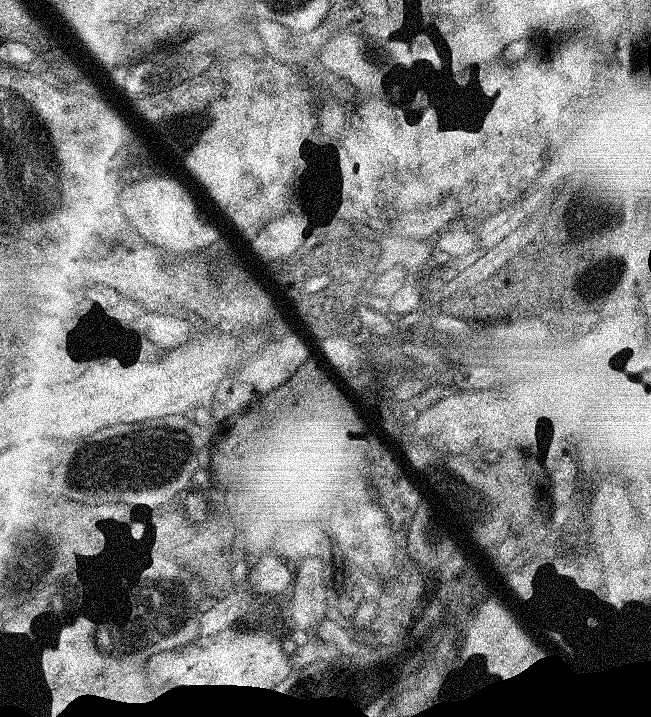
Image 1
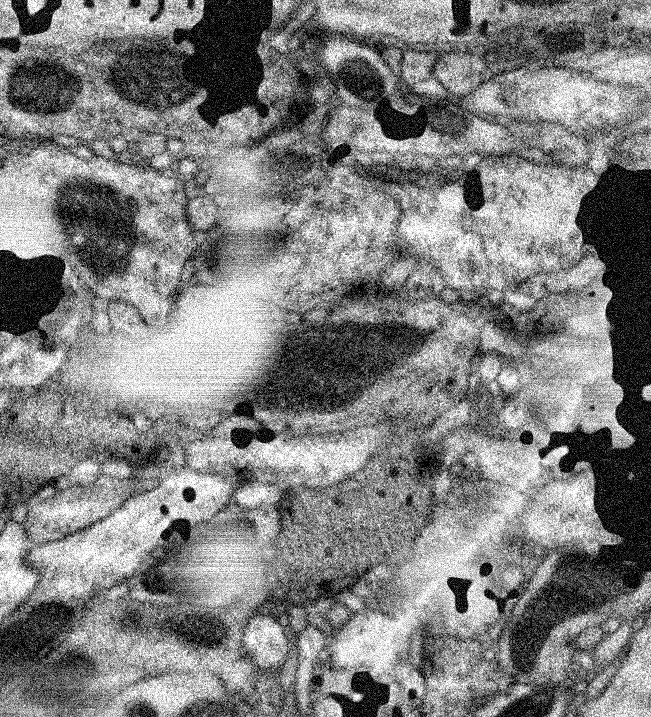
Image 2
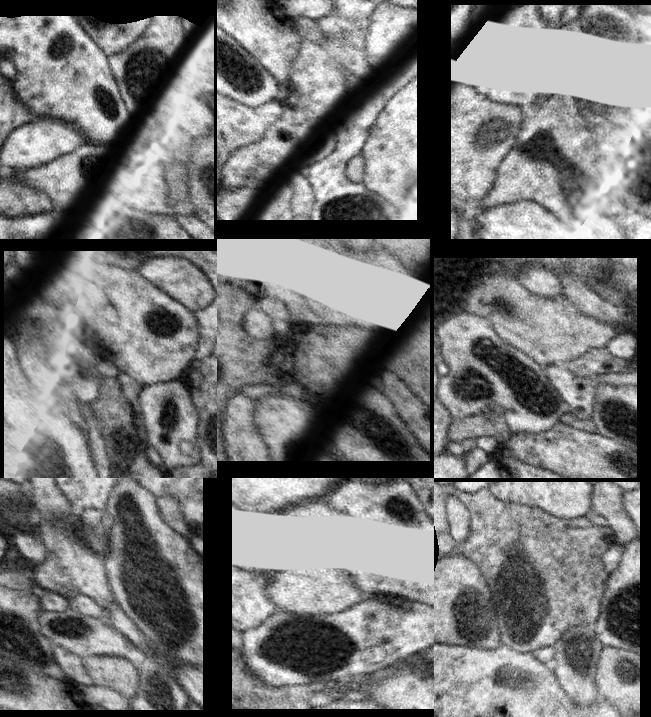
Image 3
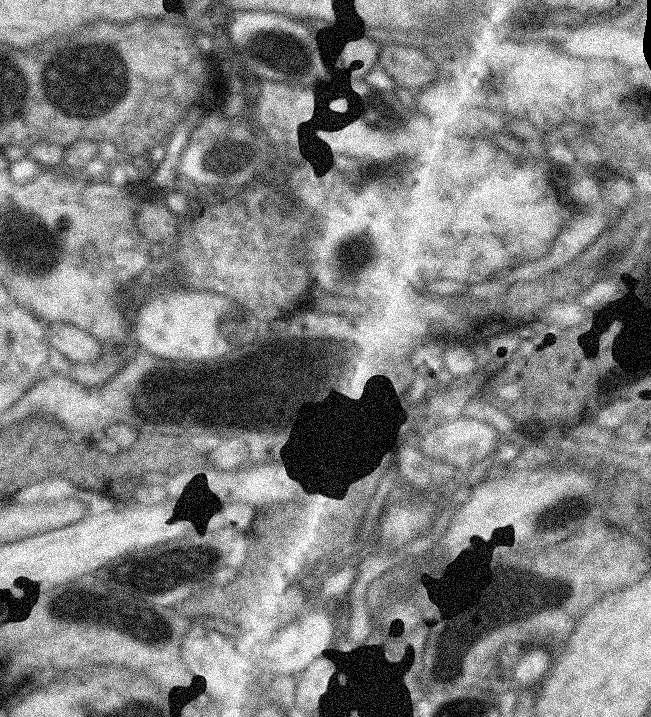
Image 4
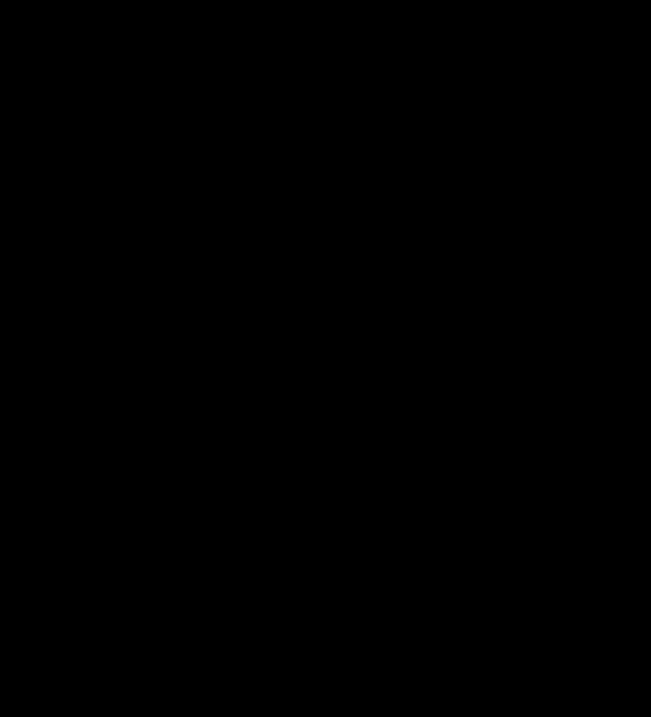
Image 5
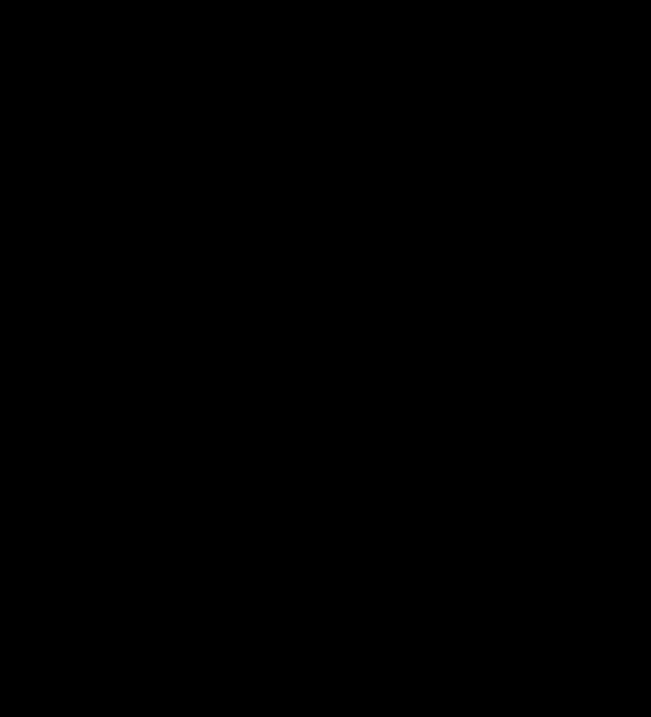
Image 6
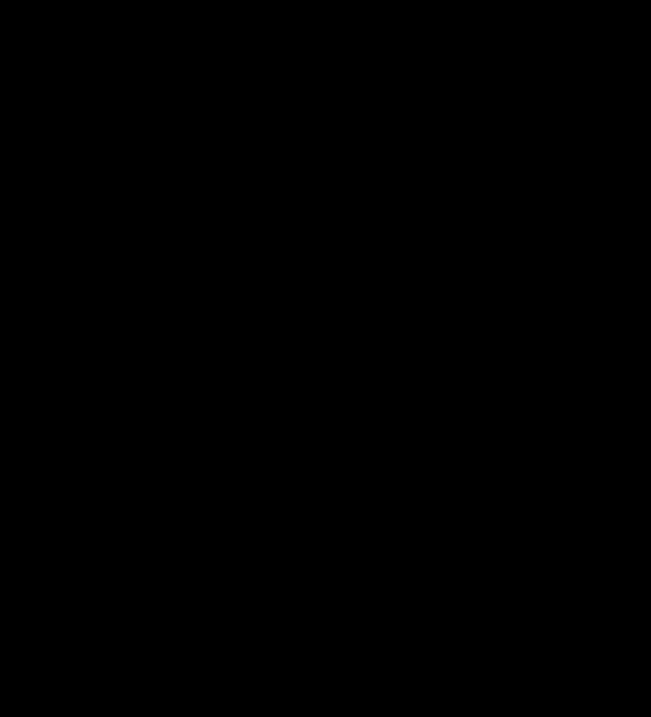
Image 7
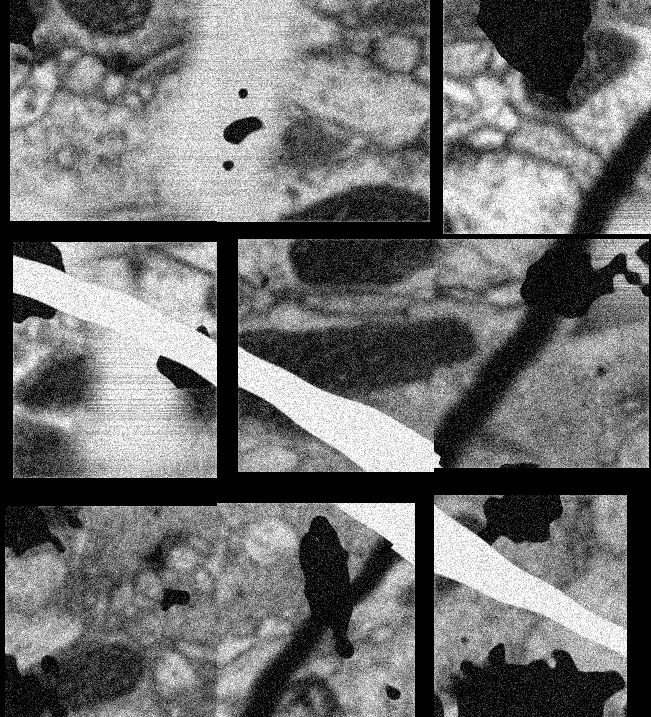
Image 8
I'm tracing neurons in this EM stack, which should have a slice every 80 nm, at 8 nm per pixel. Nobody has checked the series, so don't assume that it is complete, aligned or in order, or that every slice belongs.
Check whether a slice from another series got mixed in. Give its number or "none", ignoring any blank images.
3

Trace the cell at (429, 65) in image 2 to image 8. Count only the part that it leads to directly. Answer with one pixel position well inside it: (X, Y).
(396, 54)

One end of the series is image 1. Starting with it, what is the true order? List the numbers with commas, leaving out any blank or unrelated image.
1, 2, 4, 8

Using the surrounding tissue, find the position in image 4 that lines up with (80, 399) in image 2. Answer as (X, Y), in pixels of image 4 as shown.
(41, 427)

